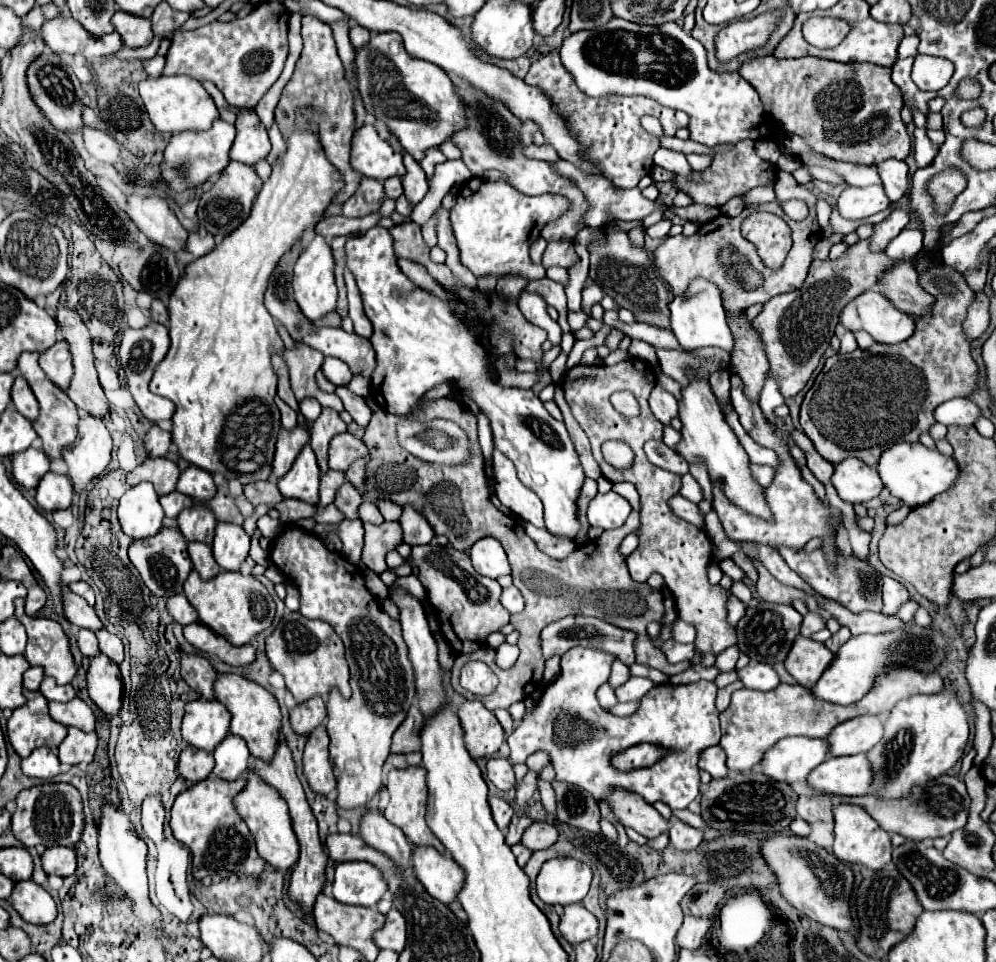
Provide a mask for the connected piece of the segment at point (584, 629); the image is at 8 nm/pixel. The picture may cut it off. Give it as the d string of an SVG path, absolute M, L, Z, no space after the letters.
M582 615L564 617L560 621L550 623L548 627L544 627L542 637L540 637L540 647L542 647L542 657L544 659L550 659L552 655L564 655L568 649L572 649L576 645L600 649L600 651L606 651L606 653L612 653L612 655L634 655L632 643L634 643L634 633L632 631L614 627L614 625L610 625L602 619L596 619L596 617L582 617Z

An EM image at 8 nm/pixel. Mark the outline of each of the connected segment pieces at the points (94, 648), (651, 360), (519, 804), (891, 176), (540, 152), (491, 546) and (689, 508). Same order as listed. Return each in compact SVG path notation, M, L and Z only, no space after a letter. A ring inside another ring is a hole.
M80 629L78 647L80 647L82 655L84 655L84 657L90 657L90 659L100 653L100 649L98 649L98 639L96 639L96 635L94 635L92 631L88 631L88 629Z
M634 339L628 353L634 357L634 359L640 359L644 363L648 363L650 367L656 367L658 365L658 357L656 357L656 351L652 345L648 345L646 341L638 341Z
M528 771L526 777L522 779L522 783L516 787L516 799L514 799L514 807L522 811L522 815L526 815L526 805L528 801L532 799L534 791L538 789L536 787L536 781L538 781L538 775L534 771Z
M888 159L882 165L878 165L882 183L886 187L886 195L890 197L892 203L900 201L908 189L910 189L910 171L904 161L898 159Z
M528 145L528 147L522 149L522 153L526 153L526 157L530 157L530 159L542 159L542 161L550 161L550 163L560 159L550 145L540 145L540 147Z
M480 539L470 549L470 559L474 569L480 575L486 575L490 579L498 579L502 575L510 575L510 565L506 559L506 553L496 539Z
M676 495L676 497L670 499L670 507L672 507L672 511L674 511L678 517L682 517L684 521L688 521L688 523L696 525L698 529L704 529L704 531L706 531L704 515L700 515L700 509L698 509L696 503L684 499L682 495Z

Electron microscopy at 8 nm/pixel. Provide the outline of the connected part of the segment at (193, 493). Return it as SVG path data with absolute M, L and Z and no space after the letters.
M190 465L188 469L184 469L180 473L176 491L196 499L196 501L208 501L210 497L214 497L216 493L216 485L212 481L212 475L206 473L204 469L198 469L194 465Z

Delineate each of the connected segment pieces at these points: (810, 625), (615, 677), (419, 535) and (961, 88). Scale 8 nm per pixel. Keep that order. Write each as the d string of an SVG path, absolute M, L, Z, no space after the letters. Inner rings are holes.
M808 613L808 615L804 615L804 619L802 619L800 635L802 635L802 637L810 637L812 633L816 633L816 631L820 631L820 629L824 629L824 627L826 627L826 621L824 621L818 613Z
M614 661L612 667L612 675L610 675L610 685L612 687L620 687L630 679L630 669L626 665L622 665L620 661Z
M414 505L402 507L402 517L398 523L404 531L404 543L408 545L424 545L434 539L432 525L426 521L426 517L422 517L422 513L418 513L418 509L414 509Z
M962 79L962 83L958 85L958 97L972 99L972 97L978 97L978 95L980 95L980 85L976 81Z

